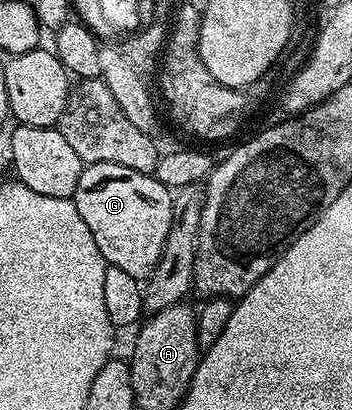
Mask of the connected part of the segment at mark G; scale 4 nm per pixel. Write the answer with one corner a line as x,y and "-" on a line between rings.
90,163
79,177
75,202
79,217
87,221
87,229
95,237
95,245
103,253
110,267
125,267
127,273
138,277
150,274
157,263
158,254
165,248
165,234
173,224
173,196
170,188
164,187
157,179
114,163

